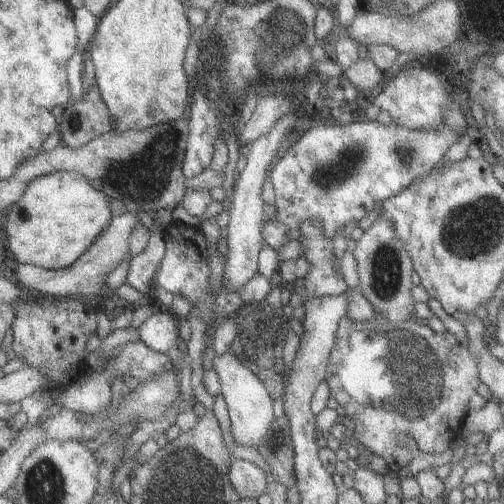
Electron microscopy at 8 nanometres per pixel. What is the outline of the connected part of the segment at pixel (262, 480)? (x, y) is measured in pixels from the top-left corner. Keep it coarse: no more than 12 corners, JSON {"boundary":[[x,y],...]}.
{"boundary":[[232,459],[228,479],[241,500],[267,492],[267,474],[249,460]]}

